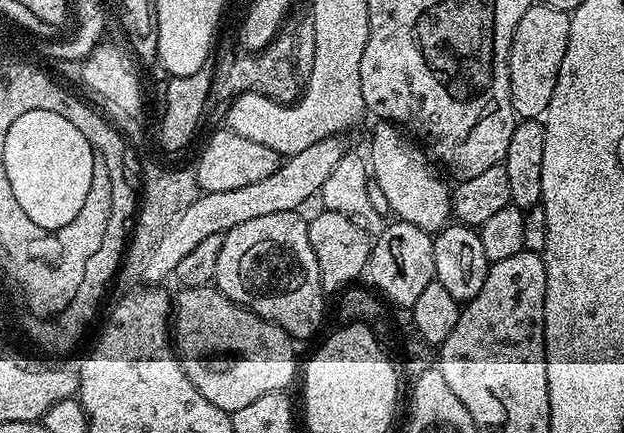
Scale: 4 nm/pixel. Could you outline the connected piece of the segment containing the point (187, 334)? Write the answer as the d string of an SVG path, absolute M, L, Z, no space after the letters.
M215 286L185 287L177 290L177 292L177 295L174 295L174 350L180 360L182 369L186 373L186 377L190 377L194 389L198 389L198 393L202 393L202 397L206 397L206 401L210 401L210 405L218 405L218 409L231 413L242 409L245 405L250 405L253 401L258 401L258 397L266 397L266 393L288 391L295 379L297 382L298 363L296 367L296 351L292 348L294 340L282 328L262 317L258 317L253 311L248 311L244 307L239 307L236 303L231 303L222 292L216 290Z

